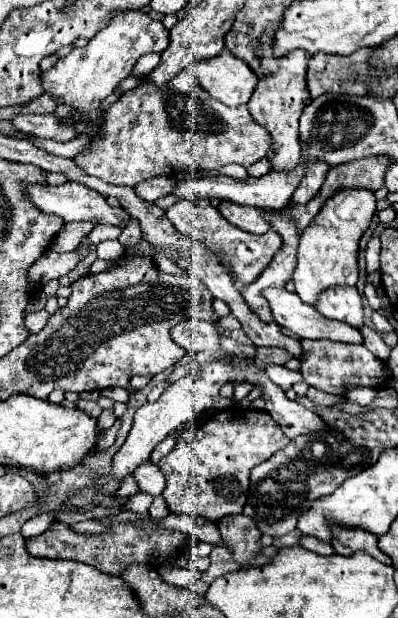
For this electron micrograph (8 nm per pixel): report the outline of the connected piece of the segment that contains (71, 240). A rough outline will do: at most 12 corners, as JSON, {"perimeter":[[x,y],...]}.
{"perimeter":[[92,222],[64,224],[52,248],[76,250],[80,240],[92,232]]}

